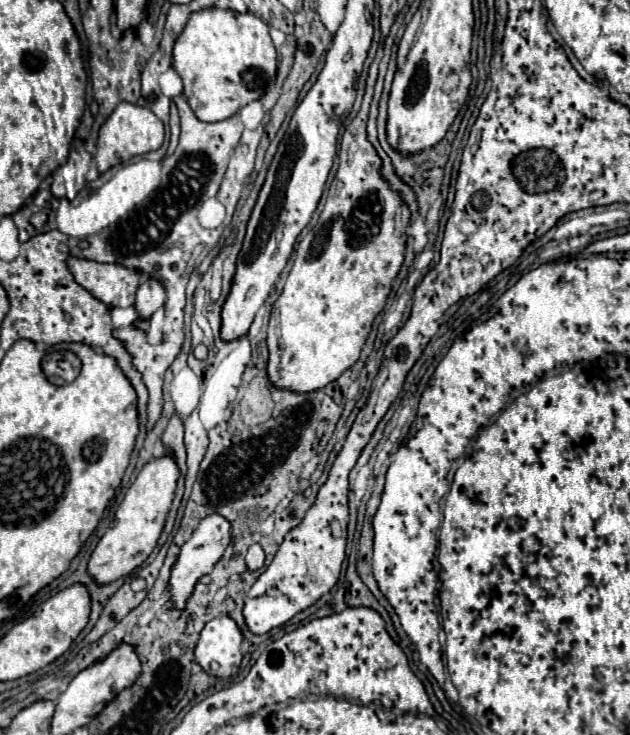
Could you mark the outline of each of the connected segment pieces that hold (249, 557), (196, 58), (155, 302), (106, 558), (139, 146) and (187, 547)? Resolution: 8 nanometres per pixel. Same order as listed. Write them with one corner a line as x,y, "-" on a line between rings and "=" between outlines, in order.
252,544
246,554
246,564
250,570
260,570
264,566
264,550
260,544
=
206,8
188,20
174,46
174,70
184,80
184,98
202,122
220,122
234,116
248,102
264,96
268,84
276,78
278,52
270,40
268,26
254,14
238,14
234,10
=
146,280
136,292
136,310
142,318
150,318
166,300
166,288
160,280
=
162,454
158,460
148,462
136,482
128,488
120,508
116,510
116,516
106,530
106,534
100,538
98,546
94,548
90,560
88,560
88,574
94,578
98,586
106,586
126,574
130,574
134,568
138,568
154,550
160,532
164,528
168,510
172,506
176,480
178,480
178,466
170,454
=
120,102
116,110
108,116
108,120
102,124
98,134
98,144
94,154
98,172
104,174
114,164
122,164
134,156
142,156
152,150
158,150
162,142
164,142
164,124
160,122
160,118
156,118
148,108
142,108
130,102
=
212,514
208,518
204,518
200,522
200,526
194,530
192,538
180,548
180,554
178,554
178,560
176,564
172,566
172,572
170,572
170,584
168,584
168,590
170,590
170,602
176,610
184,610
198,580
206,574
212,572
212,568
216,566
216,562
222,558
226,546
230,544
230,524
226,518
220,518
218,514

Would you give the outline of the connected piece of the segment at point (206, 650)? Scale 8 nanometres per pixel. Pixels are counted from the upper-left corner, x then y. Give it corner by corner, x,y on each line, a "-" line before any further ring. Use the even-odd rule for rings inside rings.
218,616
210,620
200,632
194,656
196,662
212,676
228,678
238,672
242,662
242,632
230,616

